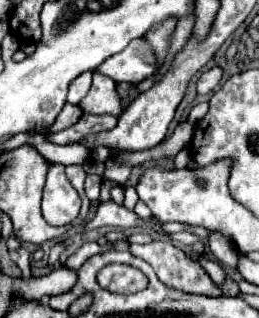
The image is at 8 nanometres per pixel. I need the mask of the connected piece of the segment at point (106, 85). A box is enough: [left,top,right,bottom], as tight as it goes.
[79,72,121,116]

